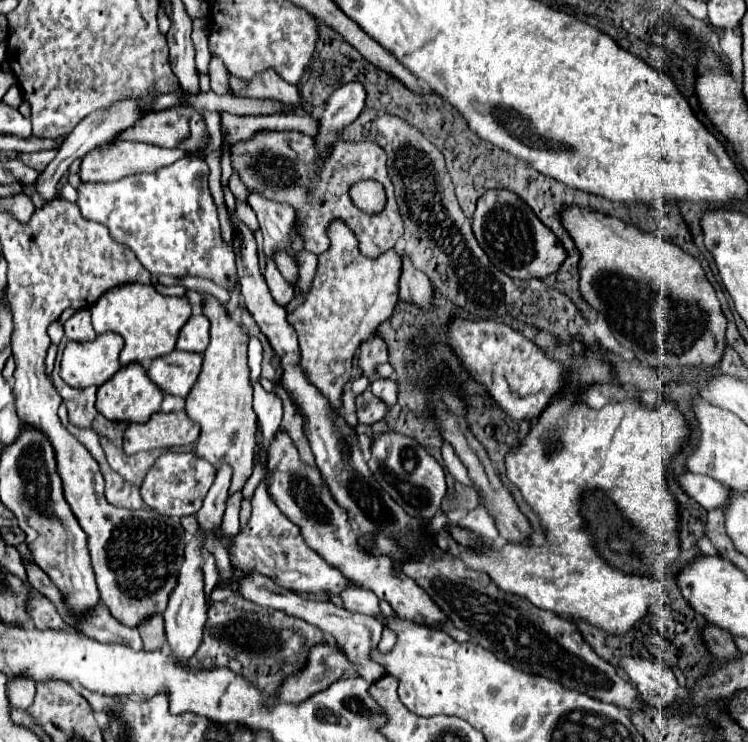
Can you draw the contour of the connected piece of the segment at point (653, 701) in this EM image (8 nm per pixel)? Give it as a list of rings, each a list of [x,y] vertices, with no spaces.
[[[629,655],[619,659],[619,667],[651,707],[665,709],[677,701],[677,679],[667,665]]]

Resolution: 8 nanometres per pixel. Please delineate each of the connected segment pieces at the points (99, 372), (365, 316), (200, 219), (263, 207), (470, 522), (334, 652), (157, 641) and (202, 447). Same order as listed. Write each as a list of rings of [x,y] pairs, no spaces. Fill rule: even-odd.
[[[105,333],[105,335],[97,335],[93,341],[87,343],[75,343],[75,341],[67,341],[63,357],[61,357],[61,379],[77,389],[85,389],[85,387],[99,387],[105,381],[109,381],[119,369],[119,353],[123,349],[123,337],[117,333]]]
[[[341,221],[329,227],[331,247],[319,255],[319,267],[305,303],[297,307],[287,321],[299,335],[301,365],[309,381],[329,399],[331,407],[341,409],[341,393],[351,377],[351,363],[357,347],[375,335],[377,327],[391,317],[399,299],[397,281],[401,275],[401,255],[391,249],[377,259],[359,253],[357,239]]]
[[[179,159],[155,173],[127,175],[113,183],[81,183],[77,205],[85,219],[103,223],[119,243],[131,247],[153,275],[197,275],[231,289],[237,283],[235,251],[221,239],[207,175],[203,159]]]
[[[249,193],[247,197],[249,207],[257,213],[259,227],[265,237],[265,257],[269,259],[273,249],[289,249],[291,239],[291,225],[295,221],[295,209],[287,203],[271,203],[261,195]]]
[[[481,505],[477,509],[469,511],[469,515],[465,517],[465,521],[461,521],[459,525],[465,527],[465,529],[469,527],[471,533],[481,535],[487,541],[495,541],[499,537],[499,531],[495,527],[495,519],[491,519],[491,513],[487,513],[487,509],[481,507]]]
[[[317,645],[309,653],[309,663],[297,675],[285,679],[279,687],[279,699],[283,703],[299,703],[309,695],[327,689],[349,667],[347,657],[335,645]]]
[[[161,615],[151,617],[149,623],[143,623],[143,627],[139,631],[143,637],[143,649],[155,651],[155,649],[161,649],[165,645],[165,629],[163,629],[163,617]]]
[[[207,297],[203,301],[203,315],[211,321],[211,343],[203,353],[203,369],[195,387],[187,395],[187,415],[201,425],[201,437],[195,445],[195,453],[213,467],[219,467],[223,461],[233,467],[231,493],[239,491],[253,473],[253,449],[257,445],[257,415],[251,407],[253,385],[247,365],[247,343],[249,333],[237,321],[233,321],[227,309],[215,299]]]

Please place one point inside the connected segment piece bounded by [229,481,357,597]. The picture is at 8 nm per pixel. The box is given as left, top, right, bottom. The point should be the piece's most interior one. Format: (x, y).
(271, 545)

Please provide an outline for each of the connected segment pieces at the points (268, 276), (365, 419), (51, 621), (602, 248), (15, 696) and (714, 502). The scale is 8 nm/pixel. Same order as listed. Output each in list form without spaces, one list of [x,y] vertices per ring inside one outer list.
[[[273,257],[266,264],[264,277],[275,302],[282,307],[286,306],[294,297],[294,287],[283,278]]]
[[[369,389],[357,397],[357,417],[365,425],[371,425],[375,421],[385,419],[387,411],[389,411],[387,405],[379,397],[375,397]]]
[[[37,591],[31,593],[31,601],[27,605],[27,611],[31,613],[31,623],[35,627],[49,627],[49,629],[59,629],[59,627],[65,627],[63,619],[59,619],[59,613],[55,611],[55,605],[39,595]]]
[[[567,207],[567,211],[563,211],[563,227],[567,227],[567,233],[571,239],[575,239],[575,245],[581,253],[579,291],[583,299],[607,319],[611,333],[623,349],[633,353],[633,357],[637,357],[643,365],[651,367],[705,369],[721,361],[727,319],[721,311],[715,289],[707,281],[699,261],[693,255],[685,253],[671,241],[643,233],[641,229],[627,225],[621,219],[591,211],[589,207]]]
[[[11,679],[9,681],[9,701],[13,707],[27,709],[35,699],[35,683],[31,679]]]
[[[687,471],[677,475],[677,483],[691,499],[695,499],[705,509],[719,509],[727,503],[729,489],[707,475],[695,475]]]

